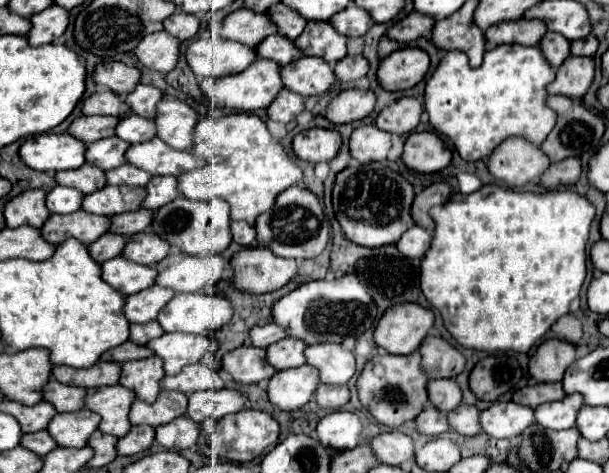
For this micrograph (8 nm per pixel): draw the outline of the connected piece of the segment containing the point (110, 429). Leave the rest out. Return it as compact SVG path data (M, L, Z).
M103 386L87 392L87 408L101 416L99 430L105 434L113 434L117 438L129 434L129 410L135 402L135 394L129 388L117 386Z

